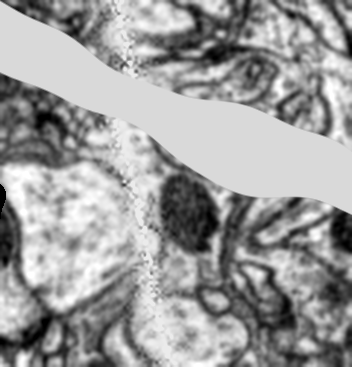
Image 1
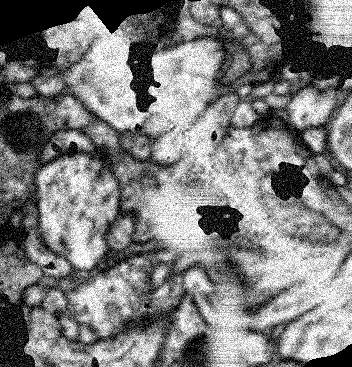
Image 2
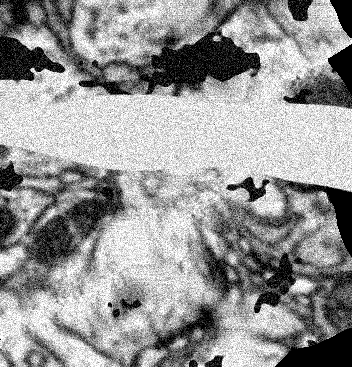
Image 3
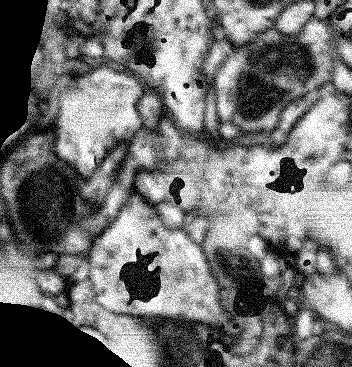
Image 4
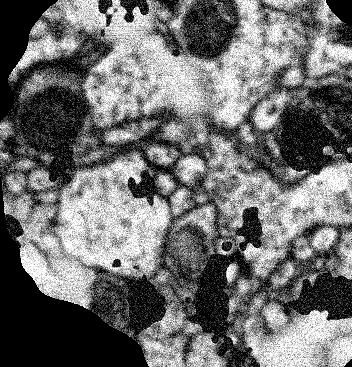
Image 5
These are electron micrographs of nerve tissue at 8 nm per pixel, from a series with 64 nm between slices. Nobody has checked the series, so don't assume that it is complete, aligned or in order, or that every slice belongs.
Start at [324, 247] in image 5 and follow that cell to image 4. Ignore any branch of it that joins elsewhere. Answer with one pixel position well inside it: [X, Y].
[337, 176]

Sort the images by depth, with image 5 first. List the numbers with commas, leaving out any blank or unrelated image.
5, 4, 3, 2, 1

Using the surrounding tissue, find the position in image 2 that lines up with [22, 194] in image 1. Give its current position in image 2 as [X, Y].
[181, 52]

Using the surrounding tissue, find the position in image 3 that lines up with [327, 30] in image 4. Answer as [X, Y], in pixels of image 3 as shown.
[10, 293]

